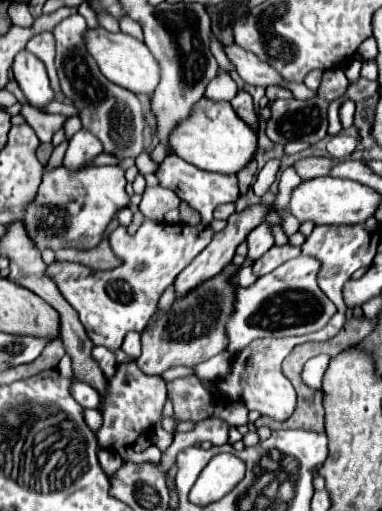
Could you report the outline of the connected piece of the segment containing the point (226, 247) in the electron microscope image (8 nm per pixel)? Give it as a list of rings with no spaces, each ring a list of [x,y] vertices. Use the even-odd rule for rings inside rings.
[[[258,204],[258,206],[250,206],[250,208],[242,210],[242,212],[232,214],[232,216],[228,218],[228,226],[226,226],[222,232],[214,234],[214,240],[212,240],[212,242],[210,242],[210,244],[198,254],[198,258],[194,258],[194,260],[190,262],[190,266],[186,266],[186,268],[178,274],[178,278],[176,278],[176,282],[174,282],[176,298],[184,298],[190,290],[198,288],[198,286],[204,284],[206,280],[210,280],[210,278],[214,278],[216,274],[220,274],[228,264],[232,264],[232,258],[234,258],[234,250],[236,250],[236,246],[248,236],[248,232],[250,232],[252,228],[256,228],[256,226],[262,222],[264,212],[268,212],[268,210],[270,210],[268,206]]]

